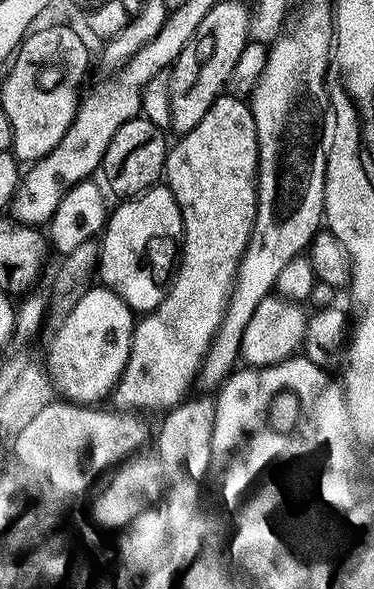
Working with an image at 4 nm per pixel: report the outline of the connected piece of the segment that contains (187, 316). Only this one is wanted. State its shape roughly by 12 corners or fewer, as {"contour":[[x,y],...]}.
{"contour":[[247,101],[164,157],[172,289],[134,326],[113,407],[183,401],[252,217]]}

